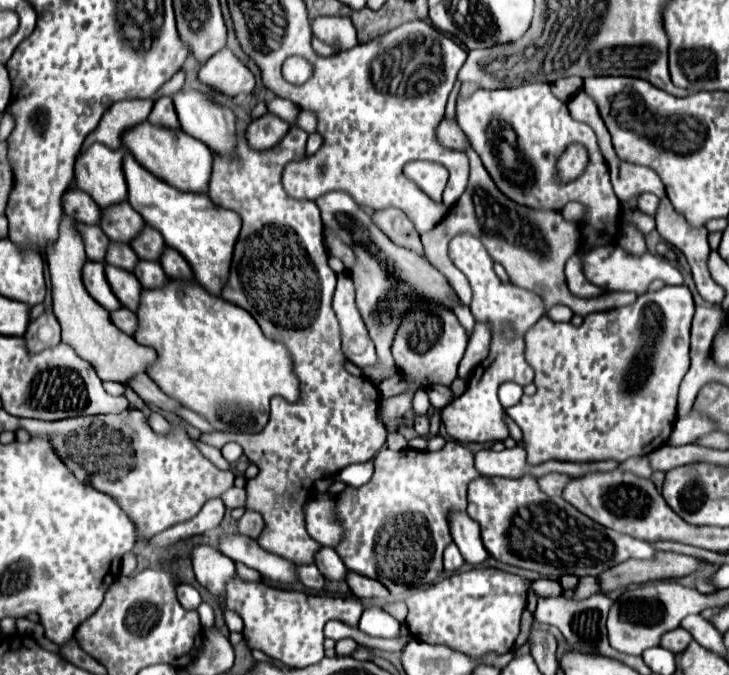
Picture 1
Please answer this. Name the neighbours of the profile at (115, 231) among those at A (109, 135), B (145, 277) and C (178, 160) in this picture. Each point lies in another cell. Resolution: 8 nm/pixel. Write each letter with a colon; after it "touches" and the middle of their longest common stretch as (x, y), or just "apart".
A: apart
B: apart
C: apart

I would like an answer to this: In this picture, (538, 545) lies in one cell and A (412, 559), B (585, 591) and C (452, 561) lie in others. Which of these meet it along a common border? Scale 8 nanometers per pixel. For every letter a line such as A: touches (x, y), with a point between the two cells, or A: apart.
A: touches (467, 492)
B: touches (588, 575)
C: apart

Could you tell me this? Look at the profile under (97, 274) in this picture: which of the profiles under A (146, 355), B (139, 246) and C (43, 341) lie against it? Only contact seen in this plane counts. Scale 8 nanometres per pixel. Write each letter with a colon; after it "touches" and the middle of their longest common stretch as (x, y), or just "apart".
A: touches (89, 293)
B: apart
C: apart

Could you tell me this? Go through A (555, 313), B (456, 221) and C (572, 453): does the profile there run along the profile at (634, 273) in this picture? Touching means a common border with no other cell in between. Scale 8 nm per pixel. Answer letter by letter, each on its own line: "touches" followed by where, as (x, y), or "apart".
A: apart
B: touches (623, 290)
C: touches (674, 284)

